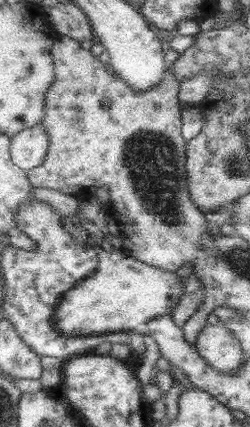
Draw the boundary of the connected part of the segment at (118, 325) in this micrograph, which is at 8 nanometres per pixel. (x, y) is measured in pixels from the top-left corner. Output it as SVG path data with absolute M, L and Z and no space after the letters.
M95 246L100 253L100 267L95 274L79 283L69 291L59 303L56 310L56 327L69 336L89 336L106 333L120 333L129 330L144 330L150 320L163 315L173 314L179 306L181 296L185 294L185 283L179 279L179 272L171 272L156 265L147 264L138 258L130 258L123 250L109 251L107 248Z

